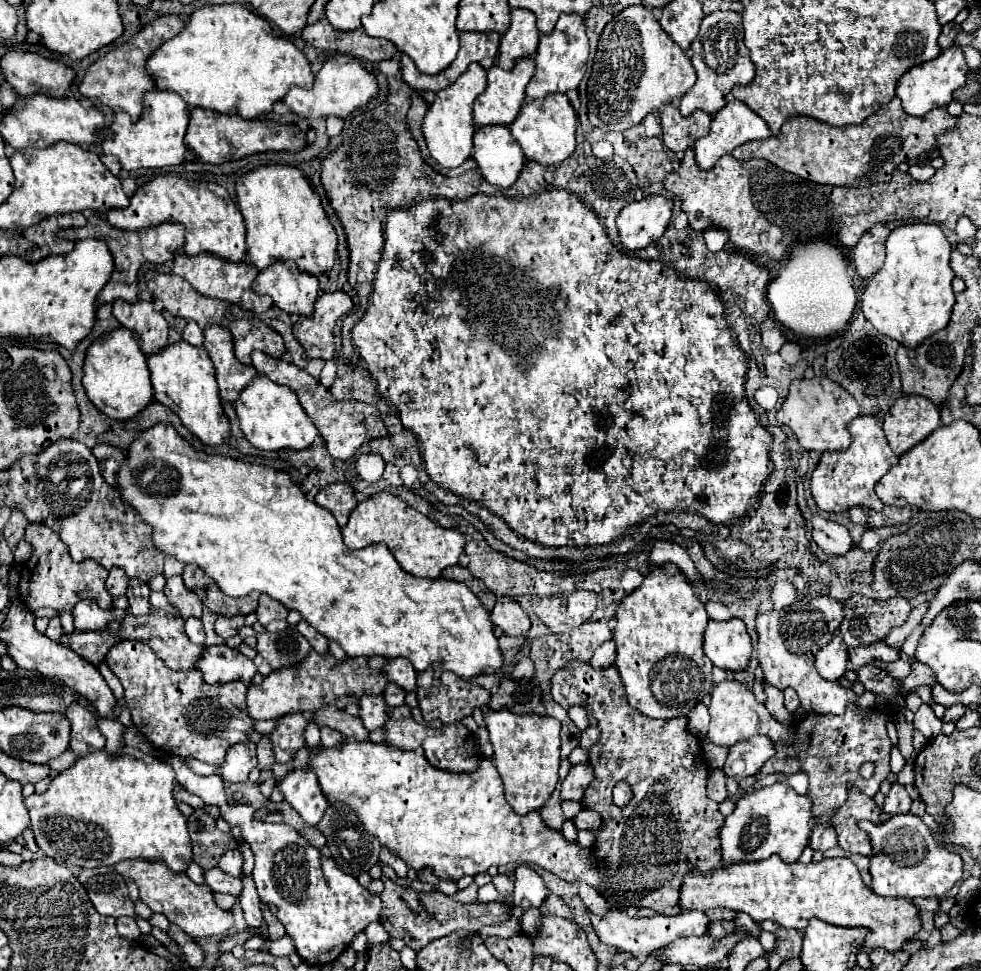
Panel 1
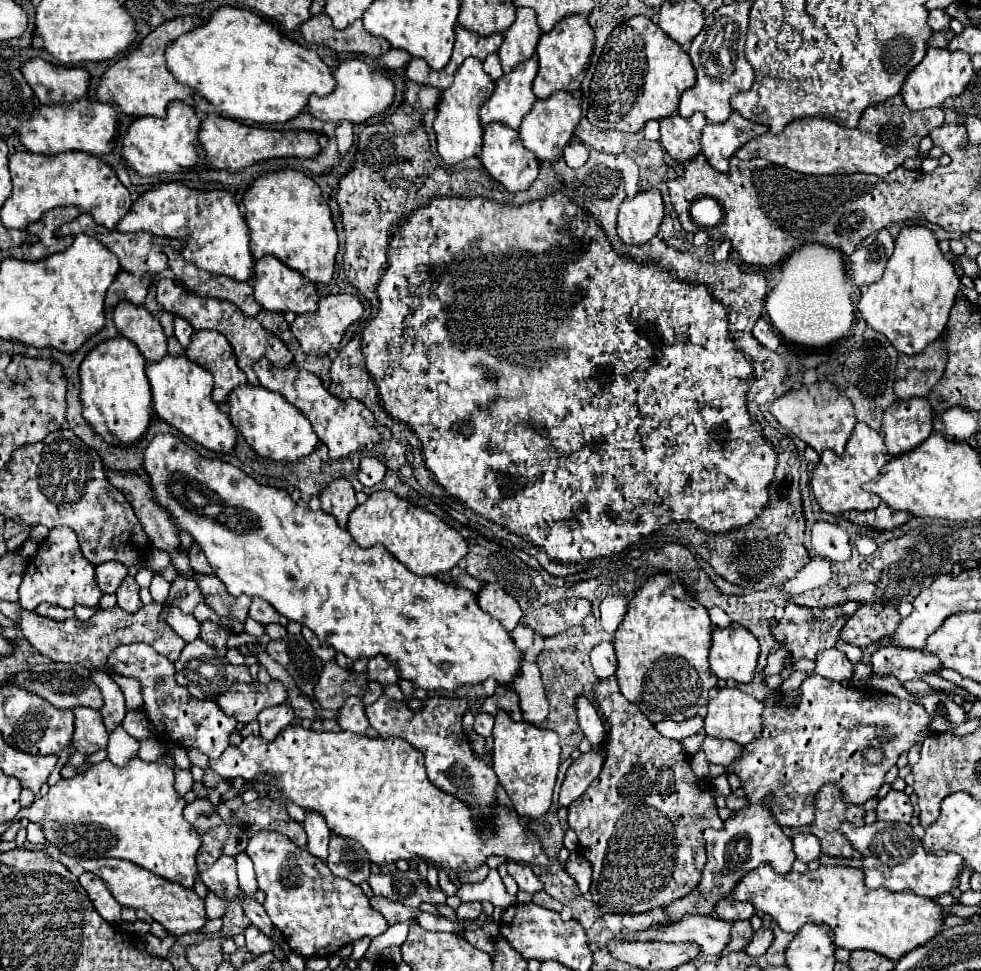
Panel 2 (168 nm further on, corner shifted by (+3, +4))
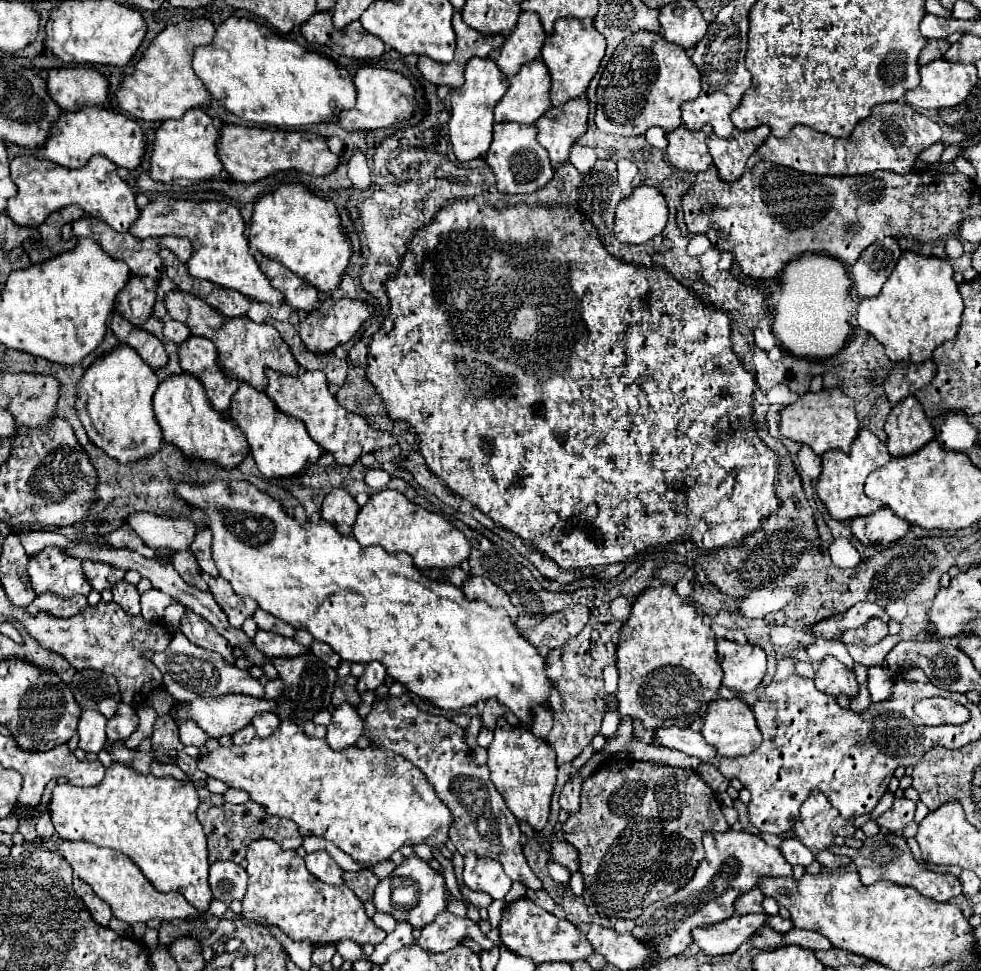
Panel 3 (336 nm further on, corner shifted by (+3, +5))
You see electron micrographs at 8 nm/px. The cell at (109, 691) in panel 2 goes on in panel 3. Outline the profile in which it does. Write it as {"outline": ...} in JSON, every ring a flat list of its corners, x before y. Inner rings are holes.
{"outline":[[119,703,117,715,107,721,107,741,109,743,127,741,131,737,131,733,137,731,137,725,139,725,139,717,137,717,135,709,131,705]]}

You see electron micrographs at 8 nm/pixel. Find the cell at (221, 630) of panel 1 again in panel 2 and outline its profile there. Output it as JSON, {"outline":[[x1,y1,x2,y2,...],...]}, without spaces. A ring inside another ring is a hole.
{"outline":[[203,622,199,638,205,640,205,642,209,642,209,644,213,644,217,648,217,652,221,656,225,656,225,652,227,652,227,638,231,634,233,634,231,628,223,628,223,626,213,624,213,622]]}

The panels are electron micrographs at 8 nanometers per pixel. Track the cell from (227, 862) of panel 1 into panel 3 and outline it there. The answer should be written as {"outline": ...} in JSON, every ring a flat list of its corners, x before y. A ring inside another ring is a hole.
{"outline":[[217,861,209,869,209,885,215,899,231,905,247,891,247,871,231,861]]}

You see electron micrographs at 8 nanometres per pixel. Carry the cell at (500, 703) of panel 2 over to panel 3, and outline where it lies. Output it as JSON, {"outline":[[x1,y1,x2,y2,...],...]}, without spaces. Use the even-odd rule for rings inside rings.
{"outline":[[487,701,485,709,483,709,483,715,481,715,481,727,493,729,499,717,505,717,509,725,515,725,515,727,519,725,519,719,515,719,515,715,511,715,511,711,507,711,507,707,499,705,497,701]]}

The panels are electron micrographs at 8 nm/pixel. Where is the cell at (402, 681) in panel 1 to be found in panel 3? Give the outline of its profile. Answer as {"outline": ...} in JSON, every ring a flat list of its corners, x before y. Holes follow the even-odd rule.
{"outline":[[367,663,365,673,357,679,357,691,363,695,365,691,375,691,385,679,385,667,381,663]]}

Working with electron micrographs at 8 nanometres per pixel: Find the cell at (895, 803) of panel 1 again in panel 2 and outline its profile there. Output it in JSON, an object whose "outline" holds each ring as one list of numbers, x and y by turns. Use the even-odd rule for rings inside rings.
{"outline":[[889,790,889,794,881,798,877,804,877,820,911,822,911,816,913,816,913,806,905,792]]}

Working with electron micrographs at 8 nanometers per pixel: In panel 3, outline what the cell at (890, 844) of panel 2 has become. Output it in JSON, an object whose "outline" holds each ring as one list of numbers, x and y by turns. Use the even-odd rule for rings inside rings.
{"outline":[[879,833,873,839,865,839,863,847,859,847,859,849,851,849,847,845,833,845,831,851,835,855,851,857,851,861,857,865,857,873,859,873,859,879,863,885,871,885,877,881,891,881,897,885,909,885,909,887,915,887,921,895,925,895,933,901,939,901,939,903,947,903,949,899,957,897,961,893,961,881,957,877,935,873,935,871,921,867,913,859,913,855,911,855,911,851,909,851,909,847,901,835]]}

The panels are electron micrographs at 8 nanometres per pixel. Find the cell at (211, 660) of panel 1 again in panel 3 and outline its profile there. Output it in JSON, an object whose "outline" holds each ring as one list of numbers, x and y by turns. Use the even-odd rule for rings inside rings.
{"outline":[[181,631,173,635,165,651,153,653,151,663,163,673,163,685,175,701,193,701,195,697,219,697,225,693,243,693,251,697,263,697,263,683,253,679,249,671,229,665,221,655,195,647]]}

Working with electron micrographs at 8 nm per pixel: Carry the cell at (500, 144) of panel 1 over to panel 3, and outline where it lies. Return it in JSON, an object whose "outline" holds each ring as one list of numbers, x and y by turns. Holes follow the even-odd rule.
{"outline":[[497,123,493,127,493,143,487,153,487,163,495,171,497,191,505,195,517,193,535,193,545,187,553,177,553,167,547,151,537,143,535,125,521,123]]}

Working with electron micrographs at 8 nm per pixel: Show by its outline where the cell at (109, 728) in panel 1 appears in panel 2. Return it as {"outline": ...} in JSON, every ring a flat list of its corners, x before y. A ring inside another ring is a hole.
{"outline":[[118,726,114,731,109,734,106,751,109,760,117,766,127,764,129,758,137,756,139,750,139,742,123,729,123,726],[131,746,131,748,129,748]]}

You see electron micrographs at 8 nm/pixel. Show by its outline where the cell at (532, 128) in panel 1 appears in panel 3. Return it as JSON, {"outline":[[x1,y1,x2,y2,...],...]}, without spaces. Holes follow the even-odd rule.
{"outline":[[571,99,565,105,551,107,535,123,539,129,537,141,549,151,553,165,569,161,571,147,587,131,587,115,589,115,587,99]]}

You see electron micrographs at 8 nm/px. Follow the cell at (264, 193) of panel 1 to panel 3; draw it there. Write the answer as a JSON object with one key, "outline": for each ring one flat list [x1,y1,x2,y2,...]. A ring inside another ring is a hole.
{"outline":[[299,183,281,185,275,193,269,193,255,203,249,247,283,263,295,275,307,279,325,293,339,289,351,259,351,245,347,243,333,201,313,195]]}

